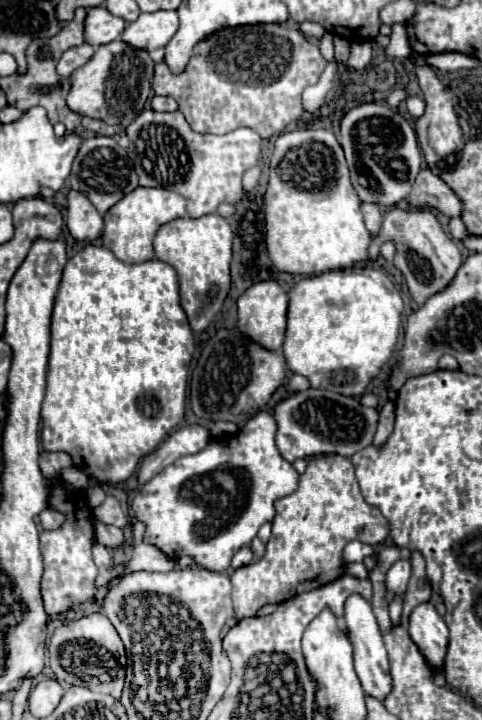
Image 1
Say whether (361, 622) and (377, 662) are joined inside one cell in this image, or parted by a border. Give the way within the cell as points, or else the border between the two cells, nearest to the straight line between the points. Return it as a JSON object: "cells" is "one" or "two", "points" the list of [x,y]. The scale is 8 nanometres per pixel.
{"cells":"one","points":[[375,659]]}

